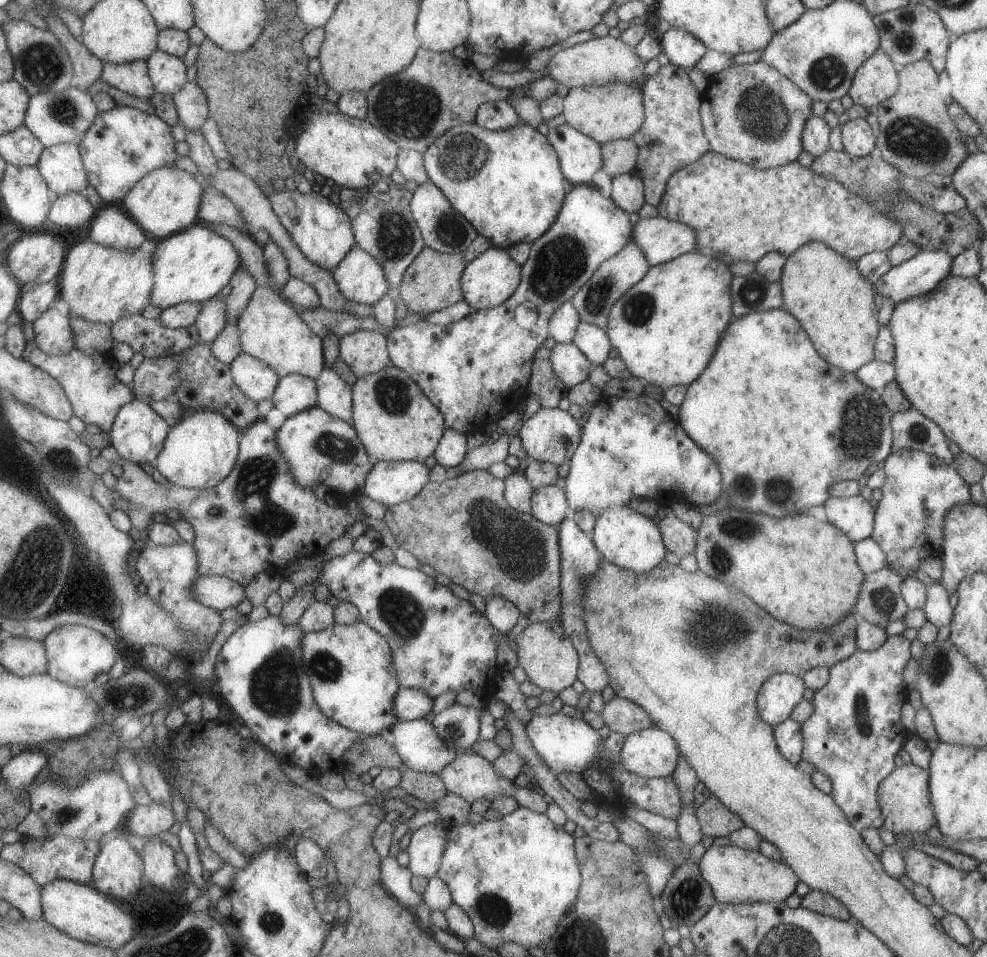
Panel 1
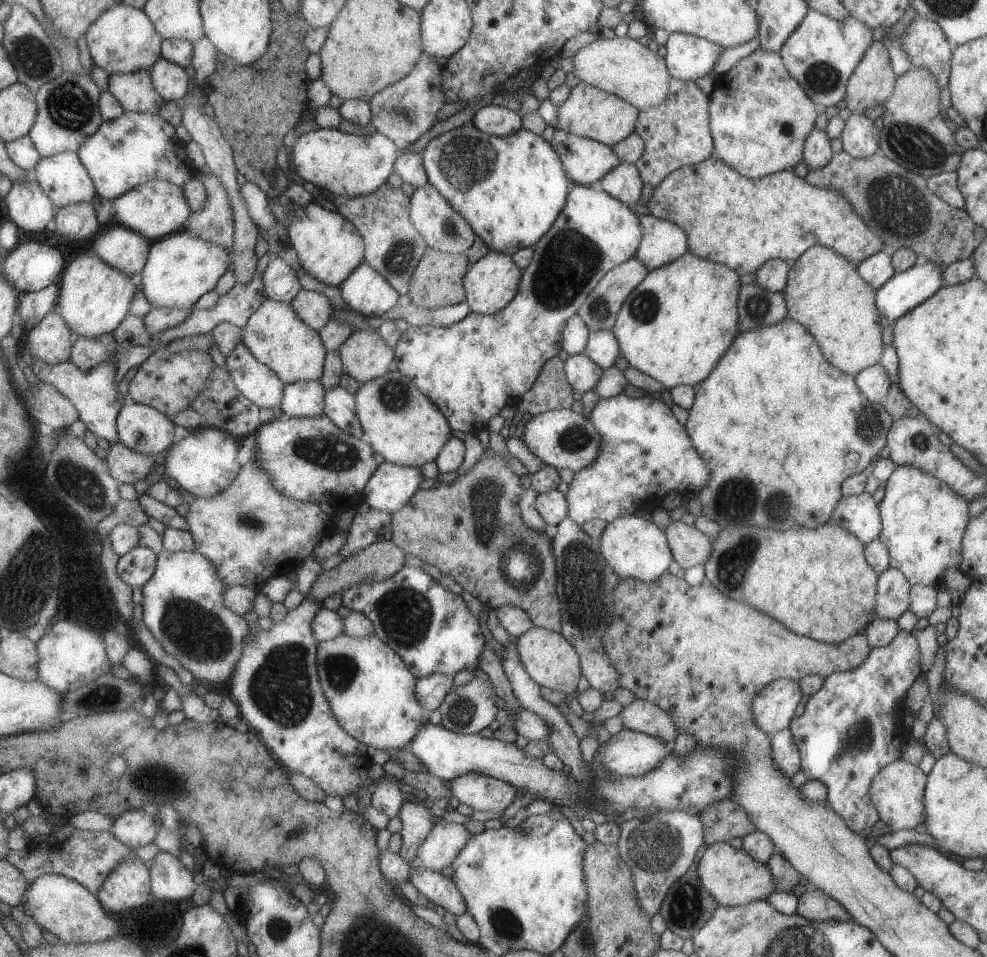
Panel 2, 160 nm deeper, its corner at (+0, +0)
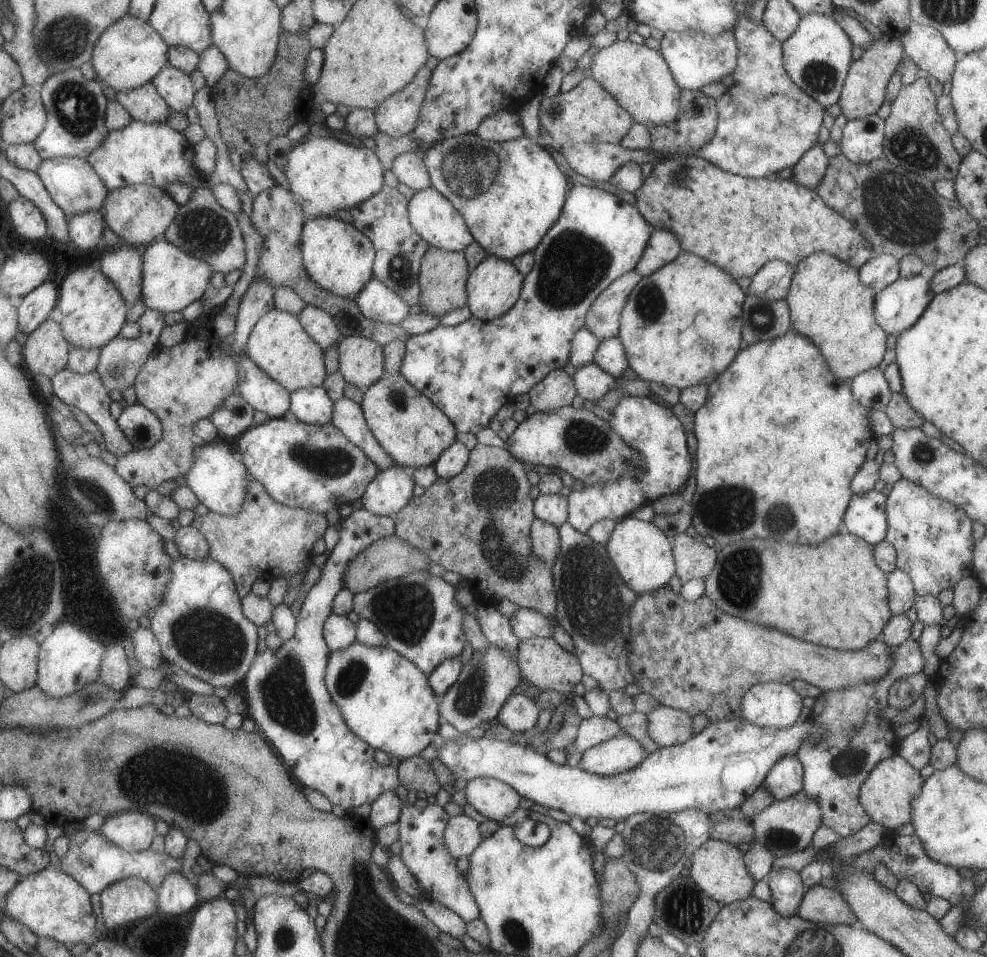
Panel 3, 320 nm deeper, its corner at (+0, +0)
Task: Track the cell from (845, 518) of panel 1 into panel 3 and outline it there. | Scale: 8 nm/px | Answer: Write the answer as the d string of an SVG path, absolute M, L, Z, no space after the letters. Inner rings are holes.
M874 489L863 494L853 493L843 515L842 531L872 546L883 541L887 532L885 499L886 496Z

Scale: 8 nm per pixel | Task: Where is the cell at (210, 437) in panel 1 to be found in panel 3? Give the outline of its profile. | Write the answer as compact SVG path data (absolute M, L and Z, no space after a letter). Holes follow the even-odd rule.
M220 439L213 443L195 444L194 460L183 477L199 503L204 504L209 511L225 516L237 514L242 509L246 486L251 480L233 447L226 440Z

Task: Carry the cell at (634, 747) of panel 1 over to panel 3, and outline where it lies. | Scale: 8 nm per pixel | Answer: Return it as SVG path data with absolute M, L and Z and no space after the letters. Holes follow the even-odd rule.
M621 734L580 753L577 767L598 777L608 777L633 768L645 755L637 741Z

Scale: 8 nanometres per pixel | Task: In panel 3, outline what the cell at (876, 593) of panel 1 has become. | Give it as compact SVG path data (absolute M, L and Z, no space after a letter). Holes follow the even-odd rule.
M895 569L886 574L886 587L888 590L888 607L892 614L904 614L914 606L917 594L911 579L902 570Z

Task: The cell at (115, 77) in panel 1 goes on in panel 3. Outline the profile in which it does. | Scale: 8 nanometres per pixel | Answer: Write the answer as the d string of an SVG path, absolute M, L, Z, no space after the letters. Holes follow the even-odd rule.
M146 82L138 89L117 91L115 100L129 113L132 120L142 123L165 123L167 117L173 112L159 96L153 82Z

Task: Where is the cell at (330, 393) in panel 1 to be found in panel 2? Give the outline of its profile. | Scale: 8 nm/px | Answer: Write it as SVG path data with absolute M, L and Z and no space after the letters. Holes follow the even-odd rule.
M339 385L324 392L323 414L327 415L339 430L366 441L357 418L355 397Z

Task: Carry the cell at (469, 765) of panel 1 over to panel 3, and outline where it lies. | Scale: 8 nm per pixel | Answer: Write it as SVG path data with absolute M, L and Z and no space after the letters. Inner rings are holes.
M493 777L469 779L464 787L466 802L475 815L500 824L519 806L520 794Z

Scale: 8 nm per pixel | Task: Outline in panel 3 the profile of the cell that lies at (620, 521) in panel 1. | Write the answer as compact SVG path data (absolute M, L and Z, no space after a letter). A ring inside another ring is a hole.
M629 516L617 520L605 548L622 581L637 595L667 587L669 578L676 571L672 541L651 522Z

